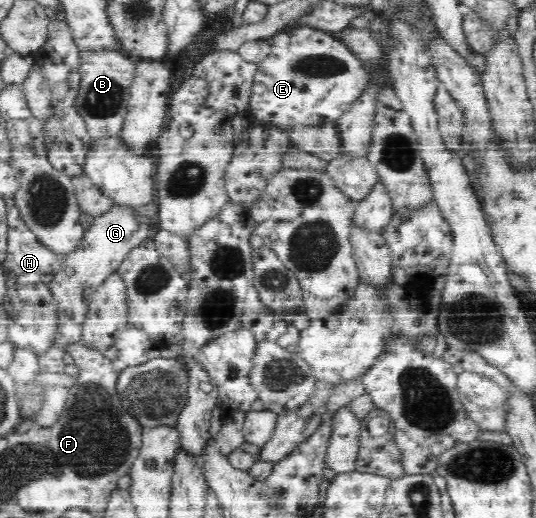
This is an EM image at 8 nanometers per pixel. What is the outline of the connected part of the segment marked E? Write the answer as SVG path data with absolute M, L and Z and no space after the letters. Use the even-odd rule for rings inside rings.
M306 24L293 25L268 39L271 44L270 54L262 62L257 63L258 72L254 78L250 110L256 116L256 122L294 128L294 126L319 126L333 123L342 117L370 87L374 85L374 77L366 71L362 59L350 50L346 43L336 39L331 33Z

